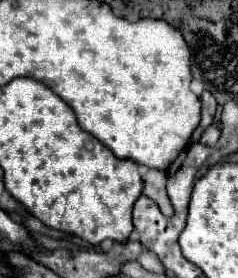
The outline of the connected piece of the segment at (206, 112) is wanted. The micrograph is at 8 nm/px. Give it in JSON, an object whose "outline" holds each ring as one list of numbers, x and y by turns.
{"outline":[[205,90,201,94,201,122,199,122,199,128,193,132,191,136,191,142,199,142,201,134,205,132,205,128,209,128,213,124,213,116,215,116,215,110,217,110,217,102,215,98]]}

